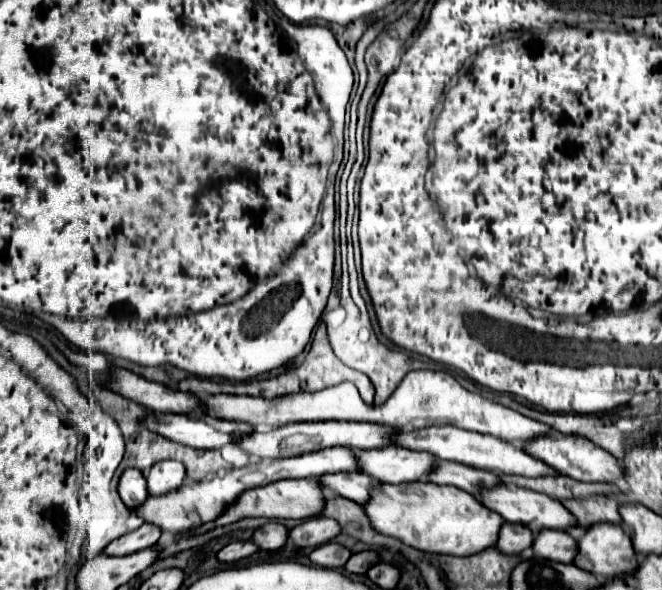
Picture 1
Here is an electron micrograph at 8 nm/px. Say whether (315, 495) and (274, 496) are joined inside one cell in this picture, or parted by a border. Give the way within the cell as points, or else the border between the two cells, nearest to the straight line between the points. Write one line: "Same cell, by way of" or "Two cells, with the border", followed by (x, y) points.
Same cell, by way of (277, 499)

